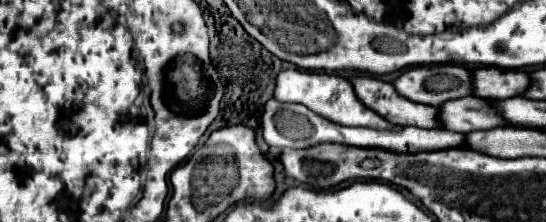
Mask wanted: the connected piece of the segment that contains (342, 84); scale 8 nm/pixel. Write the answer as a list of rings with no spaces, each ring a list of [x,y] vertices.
[[[297,68],[281,70],[275,78],[273,96],[283,102],[299,102],[299,104],[307,106],[309,110],[317,112],[319,116],[325,116],[327,120],[343,124],[343,126],[369,126],[369,128],[379,128],[379,130],[393,126],[387,120],[383,120],[379,114],[375,114],[373,110],[363,106],[357,100],[353,86],[347,82],[347,78],[343,78],[339,74],[307,72],[307,70],[297,70]]]

